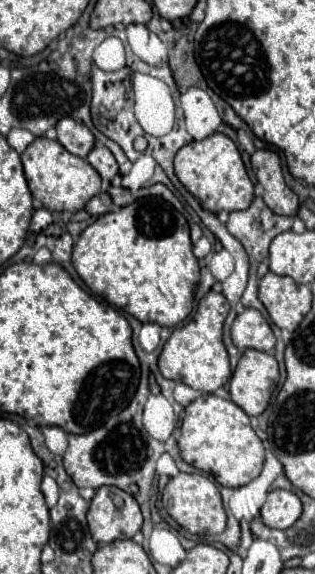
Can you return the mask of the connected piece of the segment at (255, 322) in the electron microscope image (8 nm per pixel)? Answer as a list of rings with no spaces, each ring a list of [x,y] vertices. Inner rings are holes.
[[[246,308],[242,314],[236,316],[232,324],[232,340],[238,346],[238,350],[254,348],[272,352],[276,346],[272,328],[264,320],[264,316],[254,308]]]

